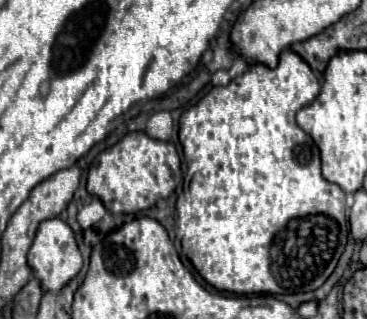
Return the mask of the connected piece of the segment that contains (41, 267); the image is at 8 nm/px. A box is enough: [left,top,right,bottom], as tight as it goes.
[28,217,82,291]

